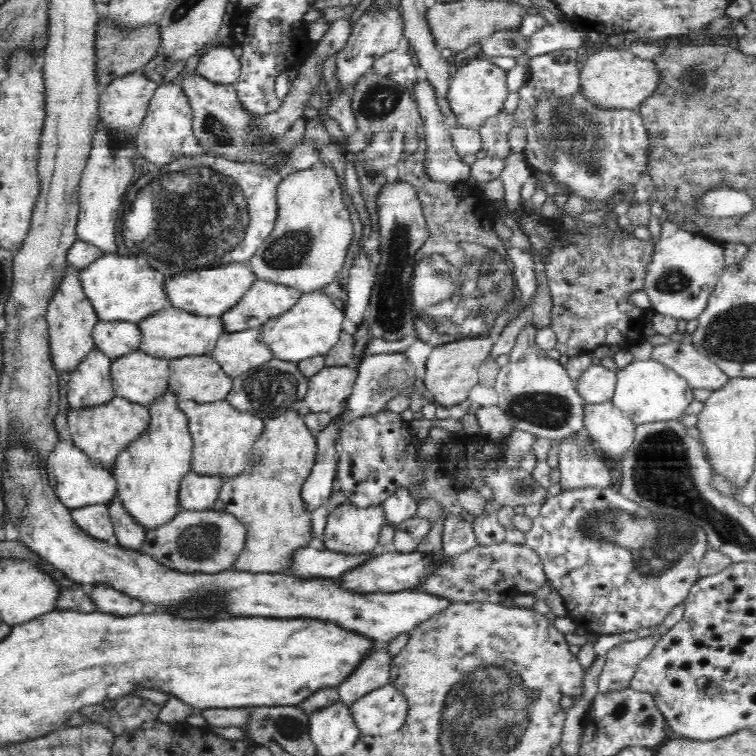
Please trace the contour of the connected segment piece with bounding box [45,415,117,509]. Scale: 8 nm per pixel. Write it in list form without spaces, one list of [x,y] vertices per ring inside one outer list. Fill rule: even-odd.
[[[57,415],[54,420],[58,442],[54,450],[45,459],[45,469],[52,490],[60,502],[69,509],[75,509],[90,504],[109,505],[117,496],[117,482],[113,473],[106,470],[99,461],[94,461],[73,443],[73,438],[68,429],[66,415]]]

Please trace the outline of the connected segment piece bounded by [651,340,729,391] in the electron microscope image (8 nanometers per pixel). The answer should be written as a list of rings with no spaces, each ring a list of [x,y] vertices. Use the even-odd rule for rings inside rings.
[[[670,340],[666,344],[654,346],[651,358],[678,373],[687,380],[690,388],[715,391],[729,382],[729,376],[692,344]]]

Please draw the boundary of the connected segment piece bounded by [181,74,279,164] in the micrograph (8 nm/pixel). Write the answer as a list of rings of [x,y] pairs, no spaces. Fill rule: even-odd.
[[[190,74],[181,88],[184,88],[193,111],[193,134],[204,152],[224,159],[260,164],[270,164],[271,160],[279,158],[277,142],[270,146],[259,144],[259,138],[253,132],[253,121],[257,116],[243,109],[233,84],[212,83],[202,76]]]

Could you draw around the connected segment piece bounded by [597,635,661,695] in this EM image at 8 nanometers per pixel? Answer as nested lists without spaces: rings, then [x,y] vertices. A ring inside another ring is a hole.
[[[648,636],[618,644],[605,655],[606,664],[598,676],[597,695],[606,695],[628,688],[640,661],[649,655],[661,637]]]

